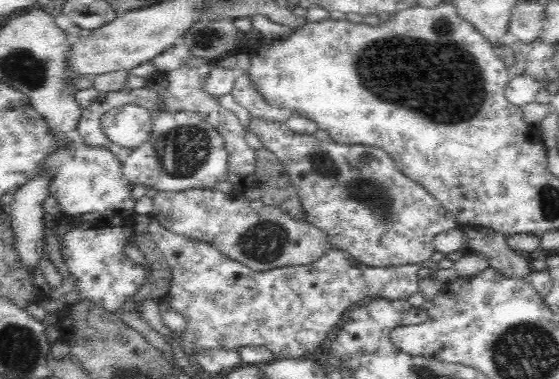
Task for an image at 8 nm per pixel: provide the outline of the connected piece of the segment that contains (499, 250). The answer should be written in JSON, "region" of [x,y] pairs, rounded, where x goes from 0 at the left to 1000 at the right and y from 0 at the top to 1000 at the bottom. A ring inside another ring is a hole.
{"region":[[[837,599],[832,623],[834,652],[868,675],[880,707],[902,728],[948,747],[950,697],[905,646],[905,620],[871,599]]]}

